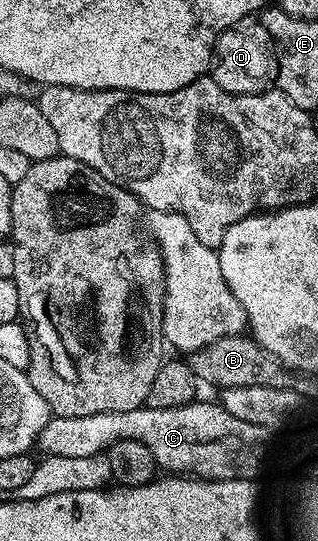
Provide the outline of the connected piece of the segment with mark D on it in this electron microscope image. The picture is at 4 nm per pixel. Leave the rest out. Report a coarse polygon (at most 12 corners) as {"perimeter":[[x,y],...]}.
{"perimeter":[[258,19],[215,41],[209,76],[255,96],[276,83],[275,43]]}

